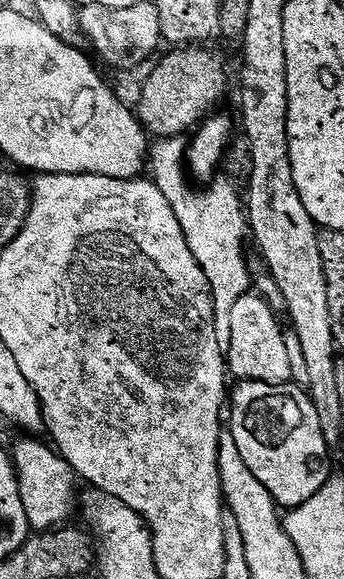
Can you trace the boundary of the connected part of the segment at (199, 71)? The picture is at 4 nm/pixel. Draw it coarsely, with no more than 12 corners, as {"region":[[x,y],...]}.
{"region":[[171,47],[136,115],[155,137],[193,129],[225,94],[222,56]]}

